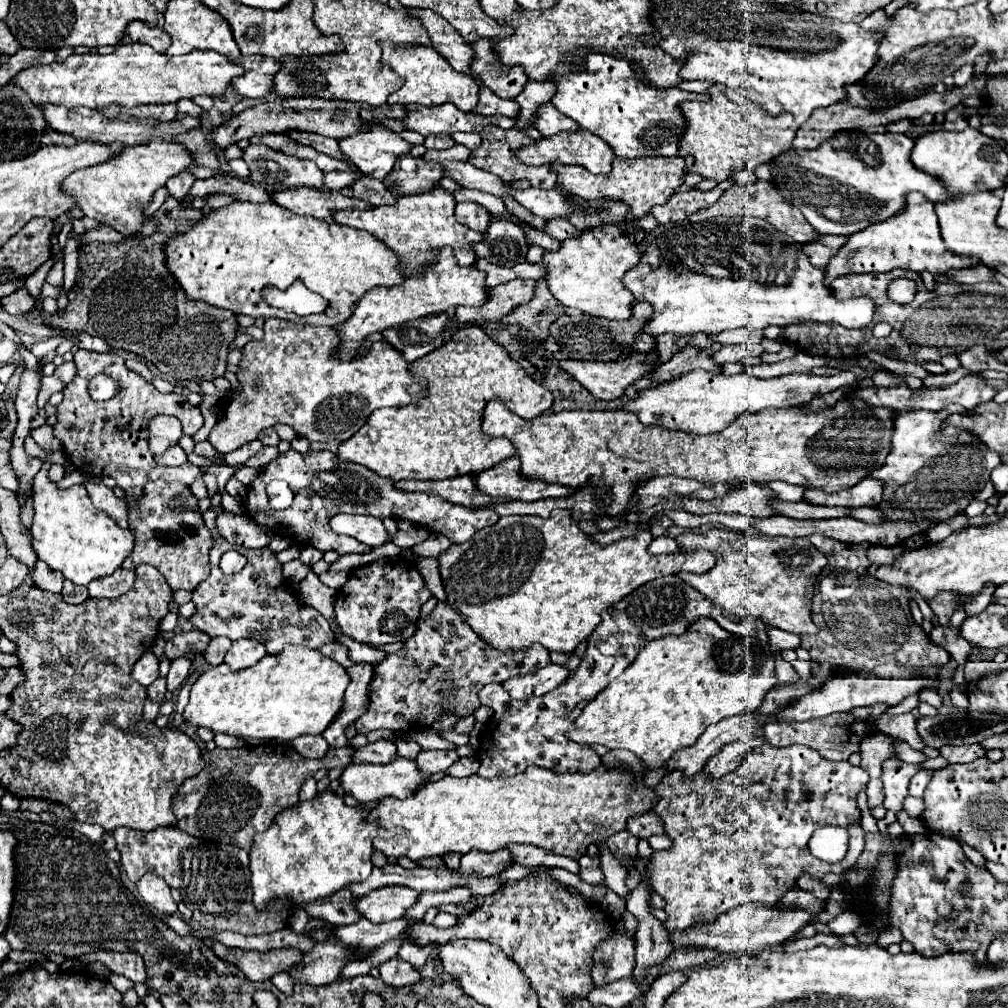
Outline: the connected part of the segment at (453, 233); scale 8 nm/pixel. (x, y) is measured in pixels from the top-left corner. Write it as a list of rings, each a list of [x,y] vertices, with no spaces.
[[[434,187],[420,195],[406,195],[396,205],[376,207],[370,211],[338,211],[336,223],[352,225],[372,233],[374,237],[378,237],[396,251],[402,269],[408,269],[408,275],[412,275],[414,271],[418,271],[416,275],[424,275],[426,267],[438,261],[434,251],[446,245],[454,249],[460,265],[472,265],[476,261],[474,245],[484,237],[484,233],[472,231],[466,225],[458,223],[454,217],[454,207],[456,207],[454,195],[442,187]]]

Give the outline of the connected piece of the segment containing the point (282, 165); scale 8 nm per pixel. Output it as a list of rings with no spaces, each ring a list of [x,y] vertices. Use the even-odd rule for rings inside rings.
[[[248,145],[242,157],[250,171],[252,181],[266,185],[272,191],[286,191],[296,187],[326,189],[324,173],[306,159],[296,159],[274,151],[266,145]]]

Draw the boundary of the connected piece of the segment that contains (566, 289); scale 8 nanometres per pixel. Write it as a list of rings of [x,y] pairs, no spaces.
[[[586,229],[578,239],[562,241],[560,251],[548,251],[544,265],[548,267],[548,287],[552,295],[568,309],[582,311],[592,317],[620,319],[632,317],[634,295],[624,287],[624,275],[640,263],[642,251],[626,235],[612,235],[610,229]]]

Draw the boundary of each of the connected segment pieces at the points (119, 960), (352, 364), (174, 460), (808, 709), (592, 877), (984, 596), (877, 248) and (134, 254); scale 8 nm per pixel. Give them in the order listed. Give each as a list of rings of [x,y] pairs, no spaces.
[[[98,951],[90,955],[82,955],[80,959],[92,959],[92,963],[98,961],[106,965],[112,973],[128,977],[132,983],[146,983],[146,967],[142,957],[136,951],[124,951],[124,953]]]
[[[266,319],[264,323],[264,339],[250,341],[244,347],[244,359],[240,367],[244,369],[238,379],[242,389],[230,391],[224,399],[224,413],[218,423],[212,427],[208,441],[218,453],[230,453],[244,443],[256,439],[256,435],[266,429],[274,427],[276,423],[290,425],[300,437],[308,441],[328,441],[350,439],[372,415],[374,409],[380,407],[404,407],[416,399],[428,395],[426,379],[414,377],[408,369],[408,361],[400,351],[396,351],[390,343],[378,341],[374,343],[372,351],[360,361],[340,361],[336,357],[336,347],[340,339],[332,327],[314,327],[314,325],[296,325],[284,319]]]
[[[180,445],[168,447],[162,455],[154,455],[154,459],[158,465],[170,465],[170,467],[178,467],[178,465],[184,465],[188,461],[188,457]]]
[[[848,675],[848,677],[834,677],[830,679],[822,689],[816,689],[808,695],[804,695],[798,703],[786,707],[780,715],[778,721],[808,721],[816,717],[826,717],[830,713],[842,713],[842,711],[852,711],[856,707],[866,707],[866,705],[876,705],[884,703],[888,707],[896,707],[902,703],[904,697],[908,695],[918,695],[922,689],[938,689],[940,679],[934,677],[910,677],[910,679],[880,679],[880,677],[862,677],[862,675]]]
[[[584,855],[580,857],[580,877],[590,885],[604,885],[605,877],[600,868],[601,856],[590,857]]]
[[[988,585],[984,591],[980,591],[980,595],[974,595],[974,597],[964,599],[966,615],[968,615],[968,617],[978,615],[978,613],[992,601],[992,595],[994,595],[994,585]]]
[[[912,193],[908,195],[908,205],[906,209],[884,221],[876,223],[864,231],[858,231],[856,235],[850,237],[850,241],[830,259],[828,269],[826,269],[826,279],[828,283],[834,281],[840,275],[850,275],[850,273],[888,273],[896,267],[900,269],[910,269],[916,273],[930,271],[932,275],[944,273],[948,269],[966,269],[972,265],[980,265],[982,261],[978,257],[964,257],[952,253],[940,235],[940,225],[938,217],[934,211],[934,203],[928,201],[922,193]]]
[[[172,197],[164,201],[164,205],[154,213],[154,219],[158,219],[158,231],[152,237],[124,237],[122,243],[88,243],[80,249],[78,265],[82,269],[80,281],[72,285],[68,291],[68,305],[64,313],[54,311],[50,319],[46,319],[46,313],[40,309],[40,317],[44,319],[46,325],[60,327],[66,331],[86,331],[94,337],[102,337],[108,341],[110,347],[114,349],[126,349],[130,353],[136,353],[150,363],[156,365],[156,369],[178,383],[182,381],[214,381],[224,375],[226,365],[228,365],[228,347],[236,337],[238,331],[238,321],[236,313],[208,305],[204,301],[192,301],[186,297],[184,289],[176,283],[172,273],[166,269],[164,263],[164,249],[166,249],[166,239],[184,233],[192,229],[196,223],[204,219],[204,213],[200,209],[182,209],[180,203]]]

